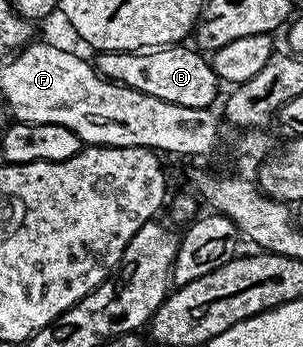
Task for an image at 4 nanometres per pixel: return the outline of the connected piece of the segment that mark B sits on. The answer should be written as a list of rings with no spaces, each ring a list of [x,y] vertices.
[[[171,45],[149,53],[123,53],[108,51],[97,56],[96,70],[123,87],[133,87],[135,91],[168,101],[172,105],[185,107],[213,108],[218,95],[220,80],[211,67],[211,60],[203,57],[197,50],[189,51],[186,45]]]

